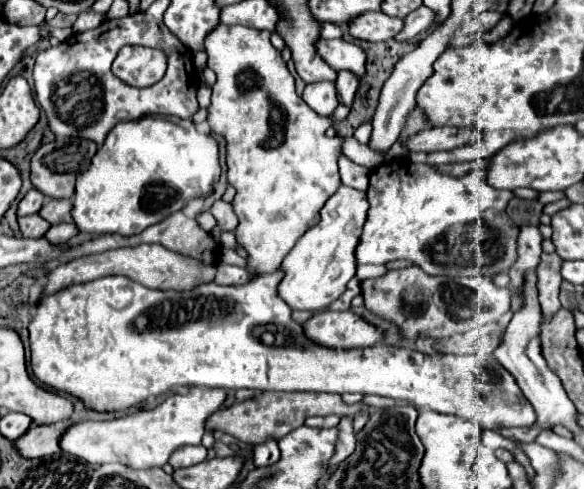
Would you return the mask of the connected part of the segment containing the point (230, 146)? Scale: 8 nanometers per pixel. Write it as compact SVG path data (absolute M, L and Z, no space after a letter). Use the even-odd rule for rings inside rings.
M219 23L213 31L209 31L205 39L207 67L217 73L217 83L213 85L207 119L211 131L227 139L227 179L237 191L235 199L231 201L233 211L239 217L235 237L237 243L249 253L245 267L218 265L215 283L219 285L245 285L257 275L273 273L275 269L279 269L281 261L293 249L297 239L307 229L317 225L321 207L339 187L337 159L343 153L341 145L345 139L325 137L325 131L333 123L331 117L317 115L295 93L295 79L289 73L285 61L281 59L281 53L271 45L269 35L269 31L257 31L249 27L225 27L223 23Z

